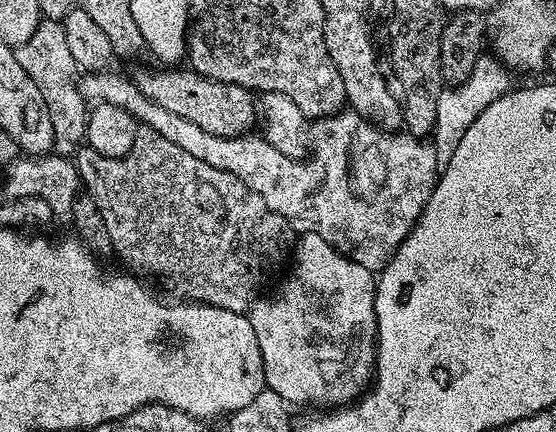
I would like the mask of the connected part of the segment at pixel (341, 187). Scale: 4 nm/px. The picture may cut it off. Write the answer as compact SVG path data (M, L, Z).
M106 70L80 77L79 87L86 101L119 106L130 112L138 125L163 134L167 142L175 142L175 146L187 150L187 154L199 158L199 162L207 162L207 166L215 166L219 170L235 174L235 178L242 180L252 192L257 192L271 210L288 220L294 233L319 234L327 242L331 242L335 250L339 250L350 260L359 262L359 266L363 266L368 272L380 273L385 263L397 253L397 247L417 225L417 219L423 214L433 187L437 185L439 165L435 150L428 139L410 136L405 130L378 128L372 120L358 112L337 110L331 116L318 119L315 135L311 140L311 155L303 160L293 160L287 154L275 150L275 146L271 146L257 134L231 137L207 134L207 130L195 126L195 122L187 122L187 118L179 118L179 114L172 110L163 110L159 102L151 102L151 98L139 91L130 77L128 80L113 71Z

